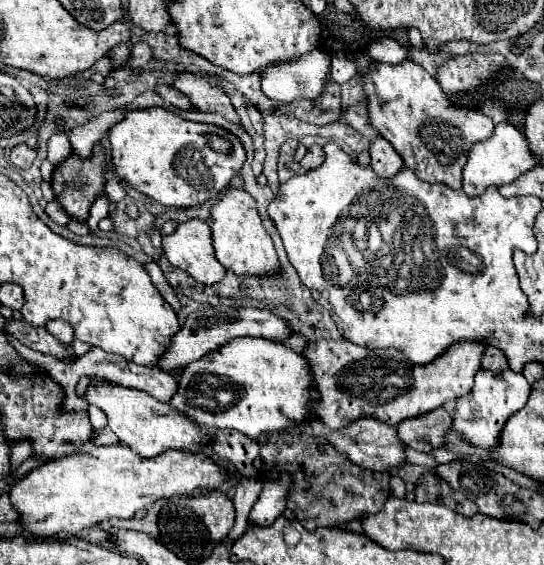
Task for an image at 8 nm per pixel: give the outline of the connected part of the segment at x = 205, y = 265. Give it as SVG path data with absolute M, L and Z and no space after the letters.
M195 218L179 224L173 234L163 236L161 246L171 266L183 266L183 270L201 284L211 286L225 276L225 268L213 252L211 228L203 220Z

